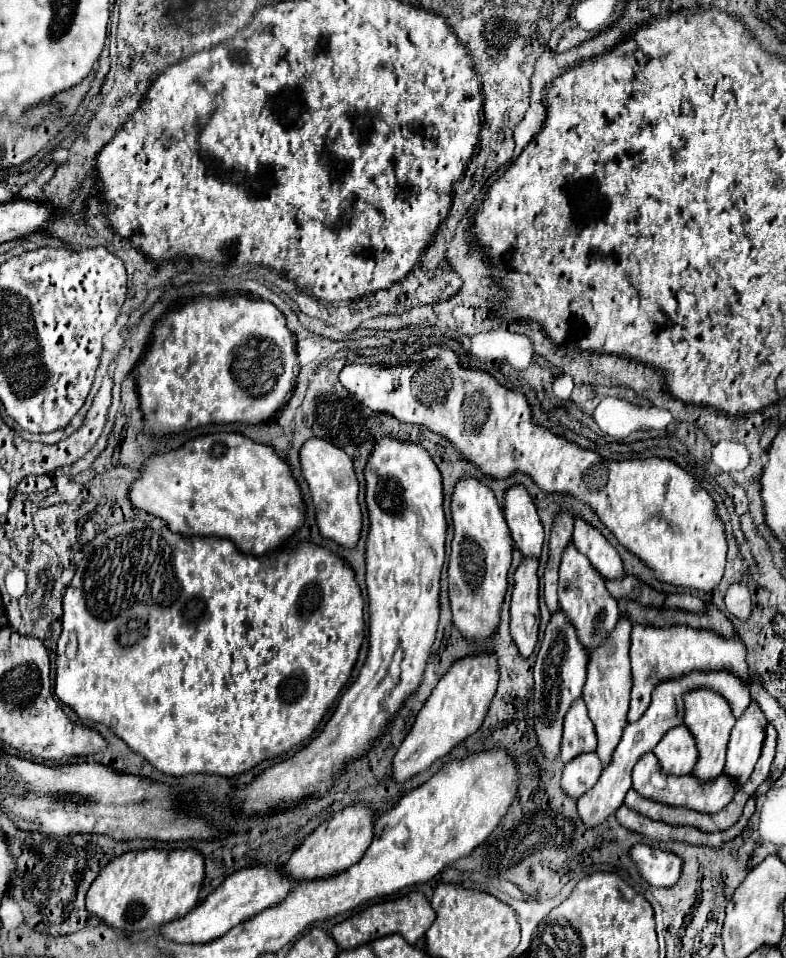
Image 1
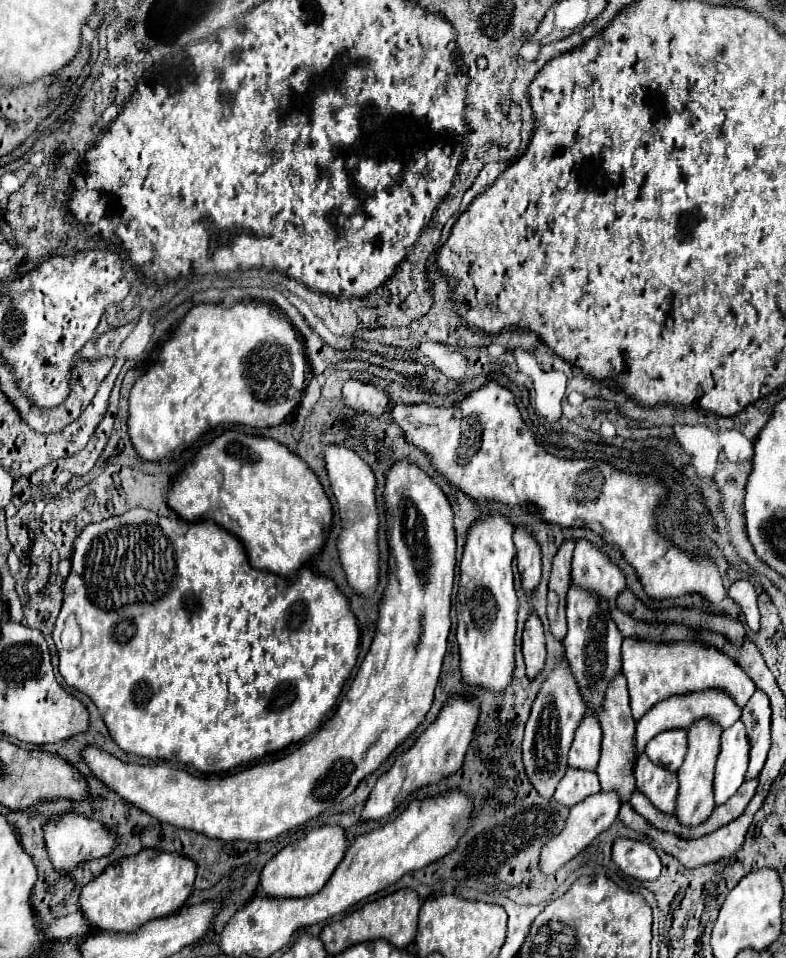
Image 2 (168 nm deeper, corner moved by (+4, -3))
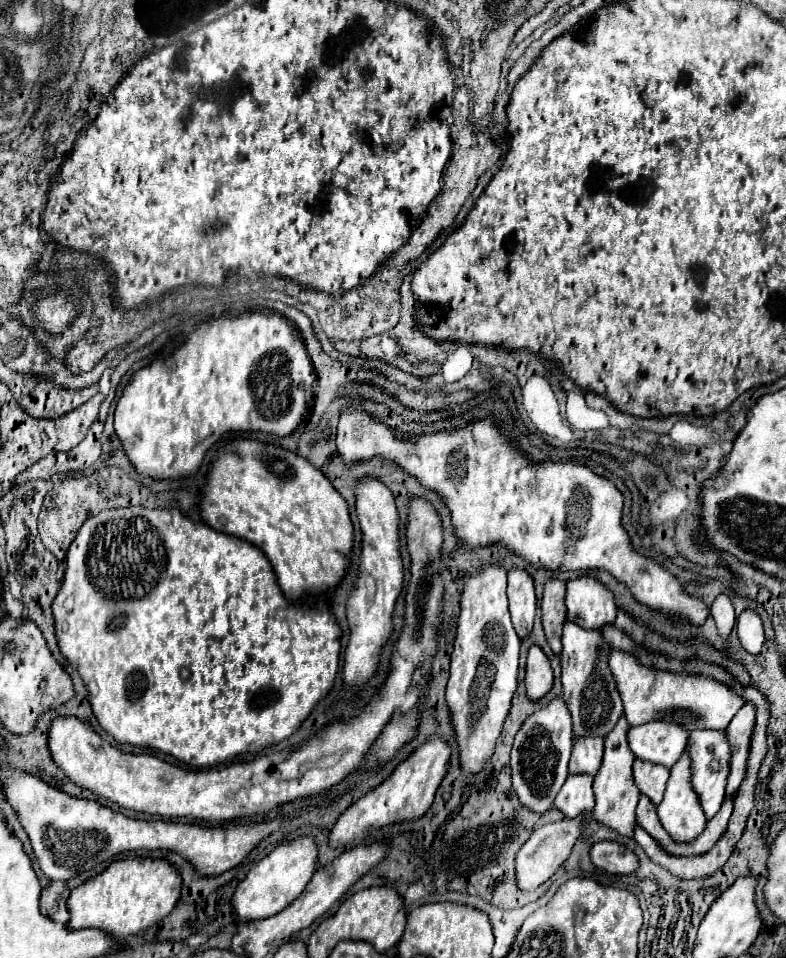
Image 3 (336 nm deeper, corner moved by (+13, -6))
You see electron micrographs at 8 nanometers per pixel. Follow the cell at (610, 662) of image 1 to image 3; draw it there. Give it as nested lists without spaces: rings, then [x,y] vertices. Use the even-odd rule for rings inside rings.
[[[620,717],[616,727],[606,735],[606,751],[604,751],[604,763],[600,767],[600,773],[594,777],[594,793],[596,793],[596,807],[592,811],[592,817],[598,823],[608,825],[610,829],[618,831],[620,835],[626,835],[634,839],[634,827],[636,827],[636,805],[640,799],[640,791],[632,777],[632,763],[634,753],[628,747],[628,723],[626,717]]]

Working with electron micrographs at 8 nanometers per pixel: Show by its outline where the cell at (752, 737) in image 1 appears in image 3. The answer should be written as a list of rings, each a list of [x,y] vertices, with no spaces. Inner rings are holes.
[[[696,729],[688,737],[688,755],[690,755],[690,783],[696,791],[700,805],[704,809],[706,819],[712,819],[724,801],[724,789],[728,779],[728,761],[730,761],[730,747],[726,741],[724,731],[712,729]]]

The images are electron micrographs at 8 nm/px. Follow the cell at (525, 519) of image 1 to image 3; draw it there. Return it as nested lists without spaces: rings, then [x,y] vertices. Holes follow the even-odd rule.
[[[522,569],[508,571],[508,601],[512,623],[520,639],[526,639],[534,627],[536,615],[536,593],[532,577]]]

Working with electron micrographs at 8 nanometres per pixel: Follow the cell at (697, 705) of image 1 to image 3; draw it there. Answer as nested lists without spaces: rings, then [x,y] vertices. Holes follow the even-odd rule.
[[[688,753],[672,767],[670,781],[662,803],[658,805],[658,817],[674,841],[694,841],[706,825],[700,801],[690,785],[690,759]]]

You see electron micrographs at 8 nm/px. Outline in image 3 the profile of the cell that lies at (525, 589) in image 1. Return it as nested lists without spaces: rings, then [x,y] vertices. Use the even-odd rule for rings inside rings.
[[[534,645],[528,653],[524,683],[526,683],[528,697],[532,701],[540,701],[552,689],[552,683],[554,683],[552,667],[550,667],[548,657],[544,655],[544,651],[538,645]]]

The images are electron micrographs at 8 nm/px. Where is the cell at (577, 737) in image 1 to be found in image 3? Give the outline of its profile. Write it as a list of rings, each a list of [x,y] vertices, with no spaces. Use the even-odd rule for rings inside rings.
[[[582,737],[574,741],[574,751],[570,757],[570,773],[596,775],[602,765],[604,739],[600,737]]]

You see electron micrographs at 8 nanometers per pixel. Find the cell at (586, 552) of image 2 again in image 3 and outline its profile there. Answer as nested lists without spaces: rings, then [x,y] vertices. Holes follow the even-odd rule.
[[[580,577],[568,581],[566,591],[568,621],[582,629],[602,629],[616,619],[616,603],[612,593],[594,577]]]

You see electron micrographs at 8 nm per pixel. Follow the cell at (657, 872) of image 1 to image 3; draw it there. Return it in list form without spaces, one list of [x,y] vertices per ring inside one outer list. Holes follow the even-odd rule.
[[[598,841],[590,847],[590,859],[596,867],[608,871],[608,873],[618,873],[618,875],[630,875],[638,869],[638,859],[636,855],[616,843],[616,841]]]

